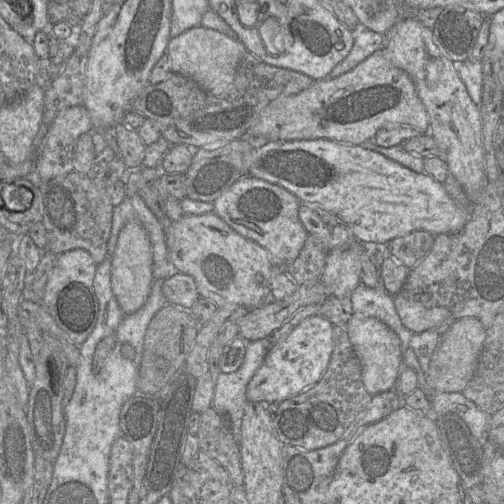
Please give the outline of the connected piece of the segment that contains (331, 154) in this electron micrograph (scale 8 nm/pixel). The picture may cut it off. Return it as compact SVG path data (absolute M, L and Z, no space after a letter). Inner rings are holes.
M328 139L294 140L294 141L268 141L260 148L250 153L248 176L265 180L281 186L294 194L300 202L314 202L320 204L325 210L334 214L363 243L388 244L391 240L406 235L413 231L423 230L436 236L443 233L451 233L461 229L468 221L470 209L457 205L446 192L443 183L438 182L432 176L417 173L409 168L383 156L369 145L341 144Z

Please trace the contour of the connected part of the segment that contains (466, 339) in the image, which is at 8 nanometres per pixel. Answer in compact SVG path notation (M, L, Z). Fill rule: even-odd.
M475 317L456 320L441 336L440 343L432 355L426 376L430 390L444 393L462 393L473 378L486 338L486 328Z

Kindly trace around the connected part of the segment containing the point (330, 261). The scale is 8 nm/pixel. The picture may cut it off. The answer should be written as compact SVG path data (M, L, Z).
M348 249L331 250L319 280L330 290L332 297L351 297L361 283L361 265L358 257Z

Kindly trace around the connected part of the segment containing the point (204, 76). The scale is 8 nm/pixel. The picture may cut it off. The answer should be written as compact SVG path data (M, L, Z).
M201 25L170 38L166 49L173 74L194 80L203 90L216 97L229 91L237 68L247 53L245 46L236 37L229 37Z

